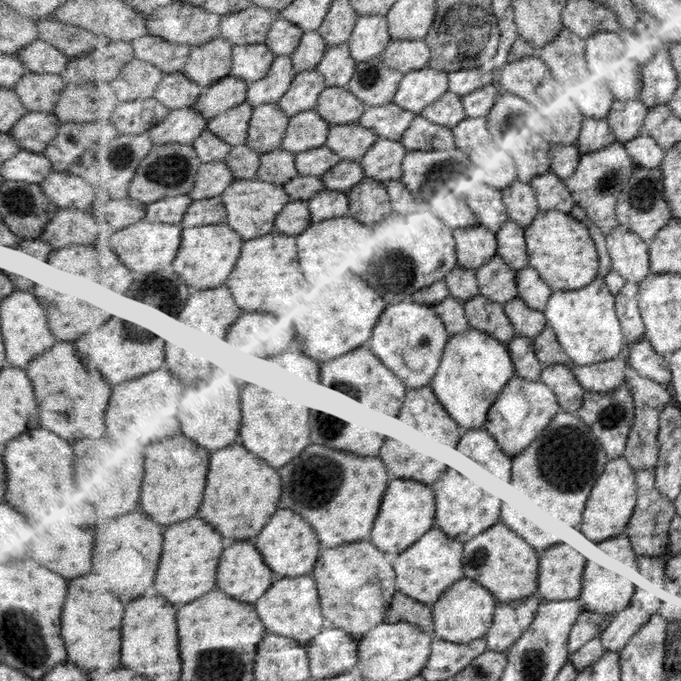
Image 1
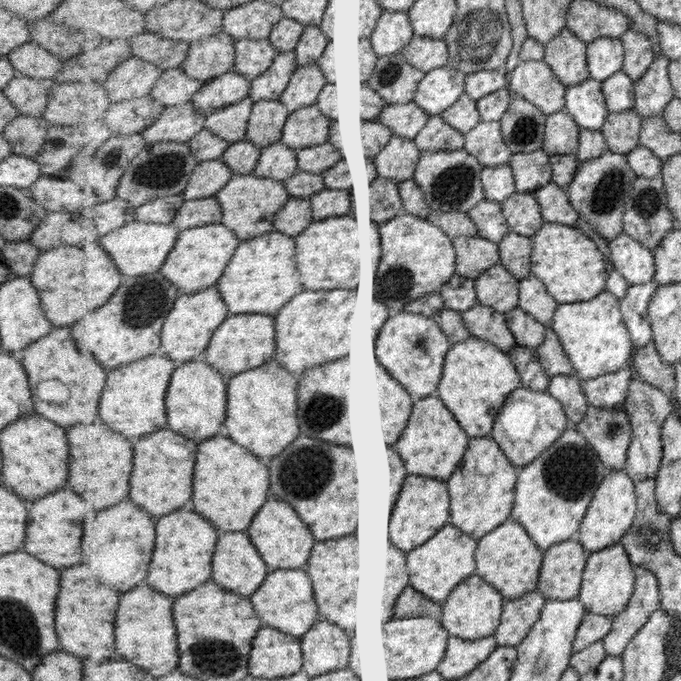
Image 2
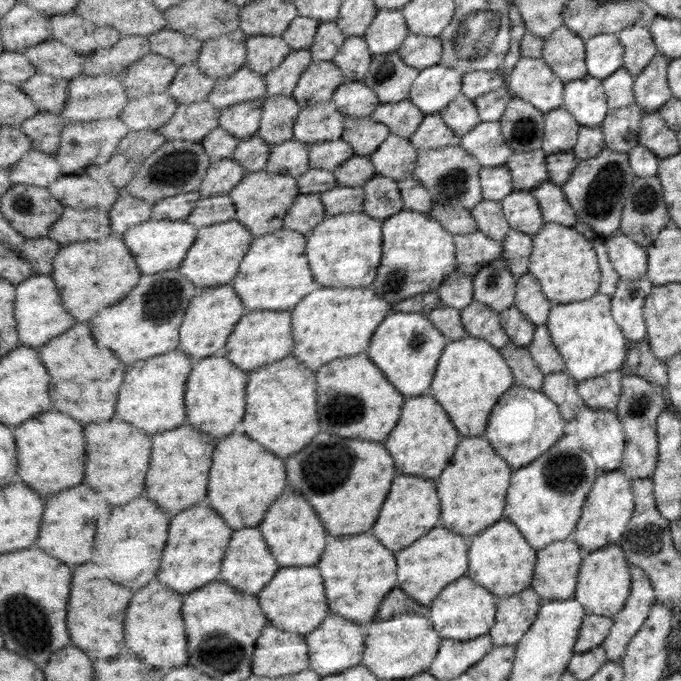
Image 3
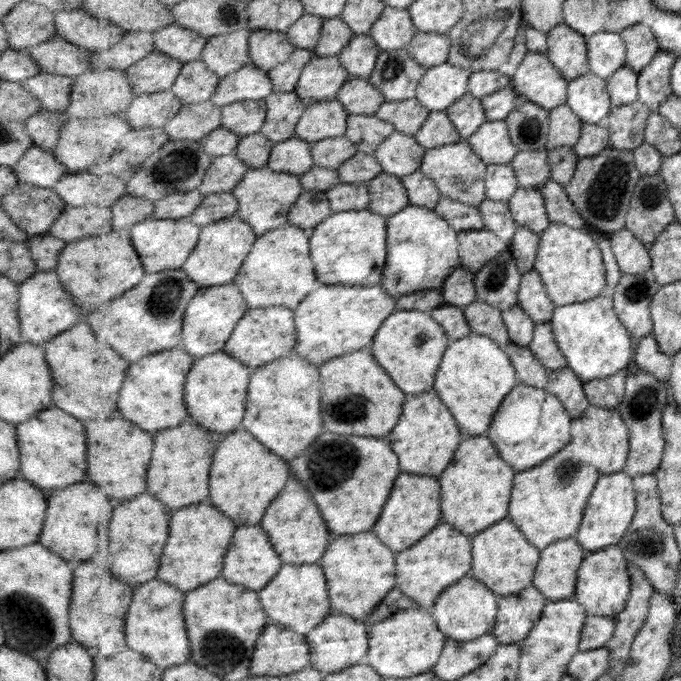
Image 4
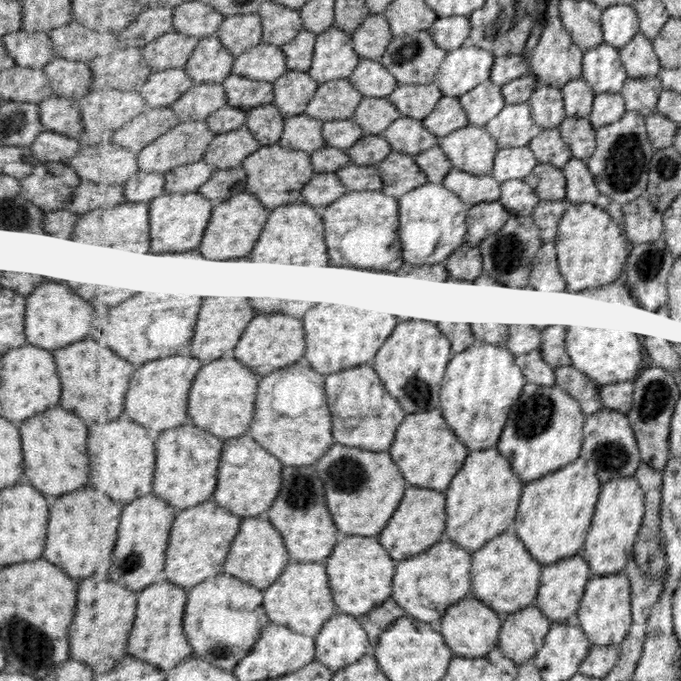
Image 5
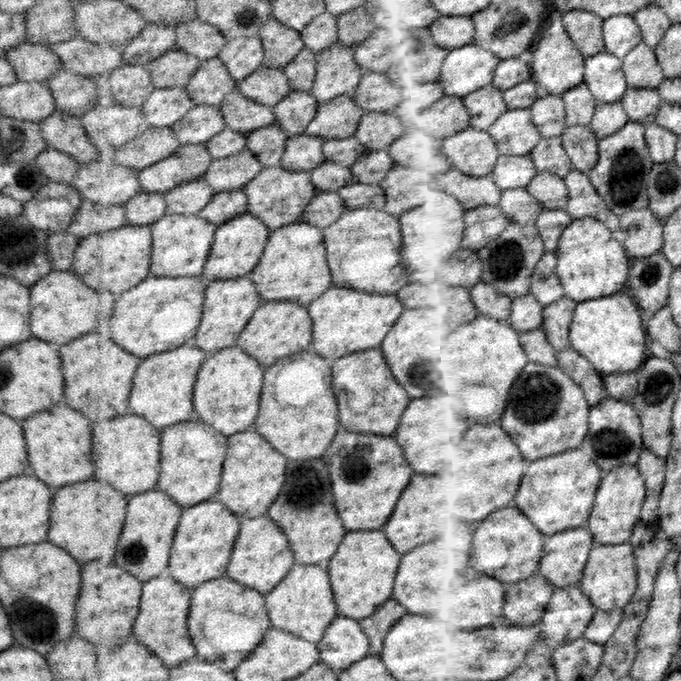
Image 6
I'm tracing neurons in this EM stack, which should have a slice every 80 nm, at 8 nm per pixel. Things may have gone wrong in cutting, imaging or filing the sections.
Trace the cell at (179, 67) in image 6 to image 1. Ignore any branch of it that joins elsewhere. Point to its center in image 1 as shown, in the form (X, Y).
(140, 79)

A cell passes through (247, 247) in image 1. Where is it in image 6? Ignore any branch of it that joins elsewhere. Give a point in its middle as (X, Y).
(296, 268)

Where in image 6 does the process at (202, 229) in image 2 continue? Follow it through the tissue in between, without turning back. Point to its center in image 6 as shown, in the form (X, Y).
(240, 245)

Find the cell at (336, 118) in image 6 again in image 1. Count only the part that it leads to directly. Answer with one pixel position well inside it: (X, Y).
(308, 131)

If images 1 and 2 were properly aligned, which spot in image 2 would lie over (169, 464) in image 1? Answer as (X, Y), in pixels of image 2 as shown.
(154, 458)

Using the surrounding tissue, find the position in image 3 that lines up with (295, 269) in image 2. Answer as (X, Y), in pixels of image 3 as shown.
(304, 268)

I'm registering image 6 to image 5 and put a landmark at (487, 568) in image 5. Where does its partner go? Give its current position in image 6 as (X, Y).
(489, 540)

